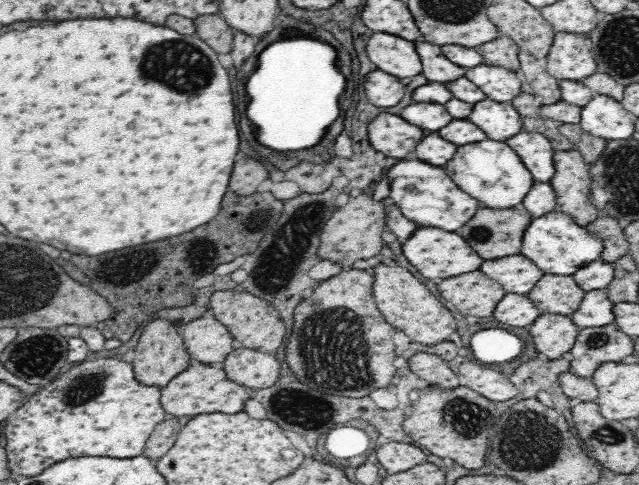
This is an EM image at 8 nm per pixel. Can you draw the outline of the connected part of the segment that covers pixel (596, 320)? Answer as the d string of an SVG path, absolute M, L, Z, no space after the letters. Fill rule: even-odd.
M606 289L585 292L578 310L570 317L581 329L614 323L613 302L608 298Z

